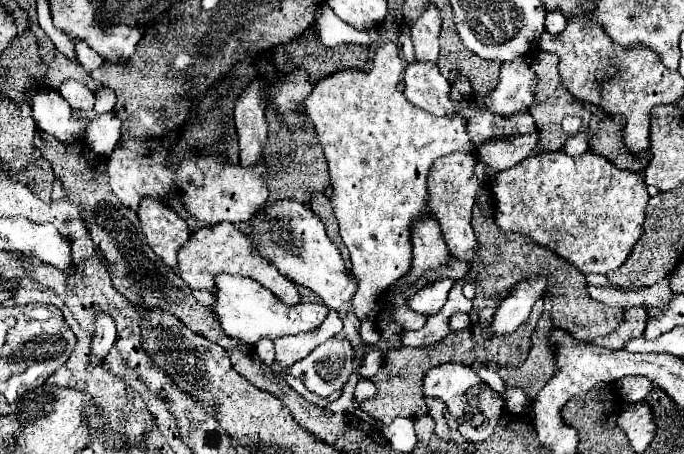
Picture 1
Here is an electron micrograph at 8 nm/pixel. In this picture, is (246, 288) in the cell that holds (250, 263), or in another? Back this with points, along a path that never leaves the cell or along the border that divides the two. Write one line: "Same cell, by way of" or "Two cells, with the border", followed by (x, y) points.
Two cells, with the border (214, 289), (215, 276), (219, 274), (242, 275), (242, 277), (249, 277), (261, 283), (266, 289), (277, 295), (278, 299), (281, 299), (283, 303)

